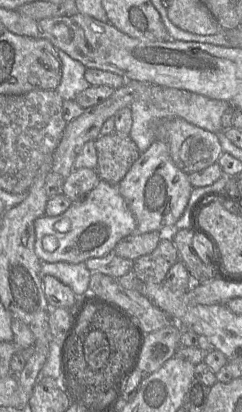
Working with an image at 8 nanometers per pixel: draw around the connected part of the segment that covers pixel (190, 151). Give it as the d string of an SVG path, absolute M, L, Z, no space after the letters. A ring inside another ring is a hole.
M179 117L159 121L154 140L167 144L174 164L186 174L217 163L224 152L217 134Z

